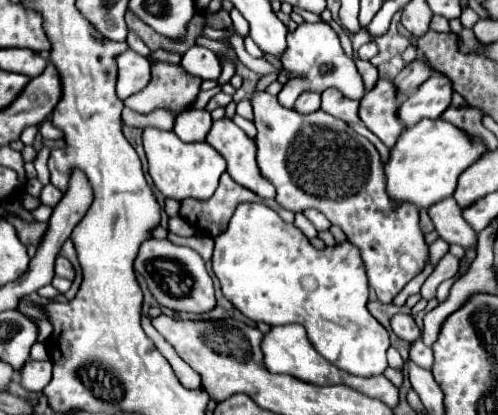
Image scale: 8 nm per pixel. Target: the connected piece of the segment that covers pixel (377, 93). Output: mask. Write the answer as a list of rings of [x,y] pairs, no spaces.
[[[382,76],[372,90],[360,100],[360,120],[372,130],[388,148],[392,148],[398,136],[406,130],[398,120],[398,104],[402,102],[400,92],[394,88],[392,78]]]

